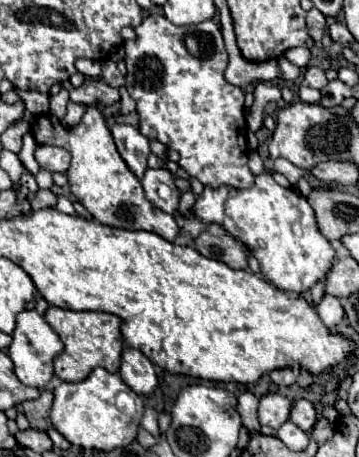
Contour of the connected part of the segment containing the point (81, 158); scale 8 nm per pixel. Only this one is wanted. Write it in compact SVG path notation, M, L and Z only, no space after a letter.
M95 105L87 107L81 121L75 127L65 127L55 115L43 113L35 117L31 133L39 145L61 145L71 153L71 165L67 169L69 189L79 203L87 207L87 211L103 225L119 227L119 229L143 229L161 235L167 241L175 241L179 235L179 227L175 219L161 209L153 207L143 193L139 179L129 171L121 155L117 153L111 131L107 129L105 117L101 109Z

